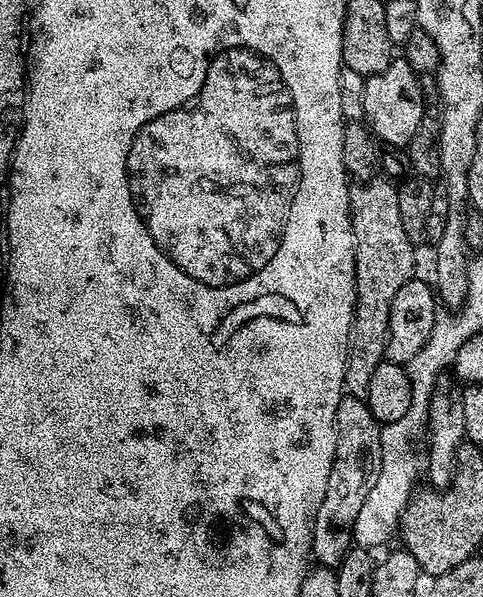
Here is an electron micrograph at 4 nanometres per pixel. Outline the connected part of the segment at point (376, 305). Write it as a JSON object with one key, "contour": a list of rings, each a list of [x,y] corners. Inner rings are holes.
{"contour":[[[373,178],[363,182],[356,182],[350,188],[350,206],[352,207],[352,229],[354,230],[354,238],[356,239],[356,318],[352,322],[352,334],[354,337],[354,346],[348,350],[348,369],[344,375],[344,387],[347,395],[356,396],[362,401],[366,401],[366,389],[370,387],[370,378],[374,374],[374,366],[378,366],[381,360],[385,359],[384,347],[388,341],[388,323],[390,322],[390,310],[394,294],[398,294],[398,290],[402,290],[402,286],[407,280],[413,279],[416,268],[416,252],[414,242],[406,234],[406,230],[402,230],[402,217],[398,211],[398,194],[396,193],[397,185],[388,178]]]}

